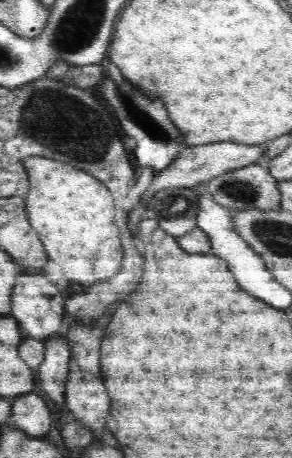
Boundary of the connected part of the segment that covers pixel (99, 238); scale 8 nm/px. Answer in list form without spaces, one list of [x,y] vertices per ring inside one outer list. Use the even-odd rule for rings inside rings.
[[[25,157],[24,167],[29,178],[29,191],[24,197],[27,217],[62,274],[70,274],[76,282],[90,286],[120,272],[123,240],[114,222],[115,204],[108,188],[87,172],[51,157]]]

